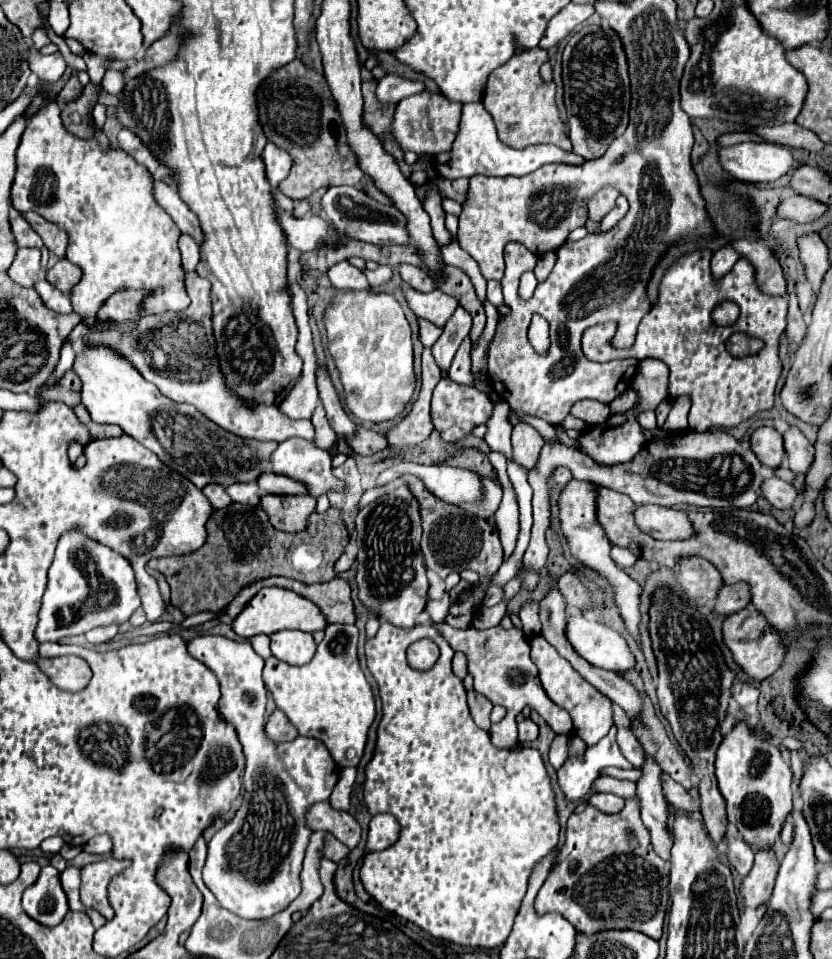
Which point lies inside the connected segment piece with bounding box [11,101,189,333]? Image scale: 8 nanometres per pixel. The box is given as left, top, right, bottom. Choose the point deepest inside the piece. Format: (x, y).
(119, 237)

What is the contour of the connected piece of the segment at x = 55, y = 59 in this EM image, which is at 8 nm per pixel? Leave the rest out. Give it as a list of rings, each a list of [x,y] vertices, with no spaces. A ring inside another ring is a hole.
[[[31,47],[29,67],[41,79],[41,83],[51,85],[51,83],[55,83],[55,81],[61,79],[67,63],[65,63],[65,59],[63,59],[63,55],[59,51],[53,53],[53,55],[39,55],[37,49]]]

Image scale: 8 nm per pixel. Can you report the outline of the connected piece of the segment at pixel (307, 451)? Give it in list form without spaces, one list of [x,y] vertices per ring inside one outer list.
[[[293,437],[285,443],[281,443],[273,455],[271,455],[271,469],[273,473],[277,475],[285,475],[289,479],[295,479],[299,483],[303,483],[307,487],[307,493],[311,497],[321,497],[321,495],[331,495],[331,493],[343,493],[347,489],[345,481],[337,479],[333,473],[331,473],[331,455],[329,451],[325,449],[319,449],[315,443],[311,441],[305,441],[305,439],[299,439],[299,437]]]

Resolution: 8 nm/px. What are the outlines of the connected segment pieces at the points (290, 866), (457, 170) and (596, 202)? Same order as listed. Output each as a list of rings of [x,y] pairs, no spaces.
[[[197,635],[187,643],[189,655],[201,661],[205,667],[209,667],[221,685],[221,699],[219,699],[219,713],[225,721],[229,721],[243,745],[243,753],[247,757],[245,767],[245,799],[235,817],[213,835],[209,841],[207,861],[203,867],[203,881],[209,887],[209,891],[217,897],[217,901],[223,905],[223,909],[243,917],[243,919],[267,919],[283,909],[301,893],[301,863],[305,857],[305,847],[309,843],[311,831],[305,827],[305,811],[309,805],[317,801],[329,799],[337,779],[339,779],[339,767],[335,765],[331,753],[325,749],[325,745],[311,737],[297,737],[291,743],[281,743],[279,749],[273,741],[265,737],[263,731],[263,715],[265,715],[265,703],[267,703],[267,689],[261,679],[263,659],[253,651],[249,641],[231,641],[219,635]]]
[[[481,103],[463,105],[461,131],[459,131],[449,155],[451,155],[451,171],[449,171],[447,179],[459,179],[459,177],[471,177],[471,175],[499,175],[499,177],[517,175],[519,177],[519,175],[527,175],[527,173],[539,169],[545,163],[553,163],[553,161],[565,161],[565,163],[573,165],[582,165],[586,162],[583,157],[571,153],[571,151],[563,151],[553,145],[525,147],[521,151],[505,147],[495,133],[495,123],[493,123],[491,115],[487,113],[487,109]]]
[[[613,187],[603,189],[603,191],[599,191],[597,195],[591,197],[591,201],[589,201],[589,219],[591,219],[597,227],[601,225],[603,217],[615,207],[615,199],[617,199],[617,197],[619,197],[619,191],[613,189]]]

